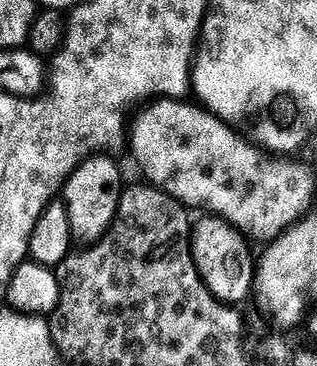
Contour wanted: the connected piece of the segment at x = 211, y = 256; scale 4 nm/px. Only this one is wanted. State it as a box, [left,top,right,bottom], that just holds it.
[190,217,253,305]

